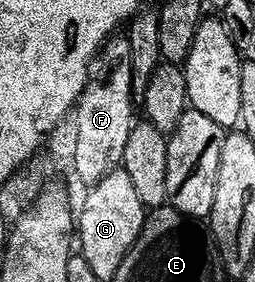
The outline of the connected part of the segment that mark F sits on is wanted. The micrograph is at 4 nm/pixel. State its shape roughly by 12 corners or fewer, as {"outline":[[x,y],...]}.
{"outline":[[130,43],[99,46],[74,106],[76,173],[121,166],[134,124]]}

